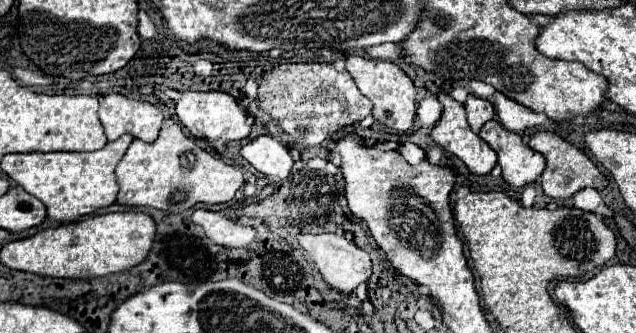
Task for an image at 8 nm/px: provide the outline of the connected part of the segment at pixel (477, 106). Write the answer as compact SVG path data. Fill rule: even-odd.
M468 95L464 107L466 107L466 111L468 111L468 123L470 123L470 129L472 129L474 133L478 133L480 127L482 127L486 121L494 119L494 115L496 115L494 105L492 105L490 101L482 99L482 97L476 97L476 95Z

